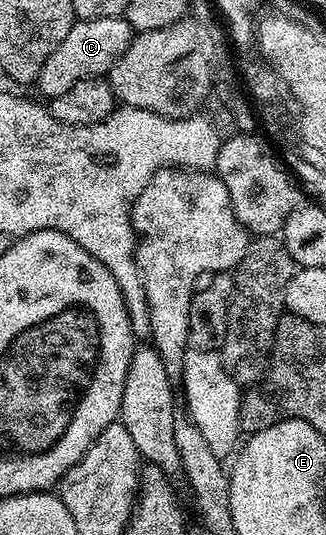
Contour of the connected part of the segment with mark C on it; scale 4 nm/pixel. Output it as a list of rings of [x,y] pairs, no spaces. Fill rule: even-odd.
[[[123,16],[95,17],[89,21],[77,20],[70,27],[66,39],[58,43],[58,51],[42,63],[42,71],[36,77],[35,88],[40,88],[40,93],[45,99],[51,99],[58,95],[66,95],[74,83],[78,83],[87,77],[100,77],[107,74],[115,65],[116,60],[130,47],[134,36],[132,25]]]

